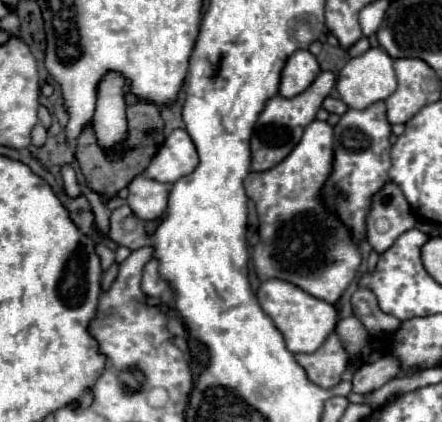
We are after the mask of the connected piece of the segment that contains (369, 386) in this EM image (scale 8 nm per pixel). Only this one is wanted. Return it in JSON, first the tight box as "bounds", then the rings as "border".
{"bounds":[352,356,400,396],"border":[[[384,356],[376,362],[364,362],[352,378],[352,392],[364,396],[364,394],[384,386],[398,372],[400,372],[400,366],[392,356]]]}

